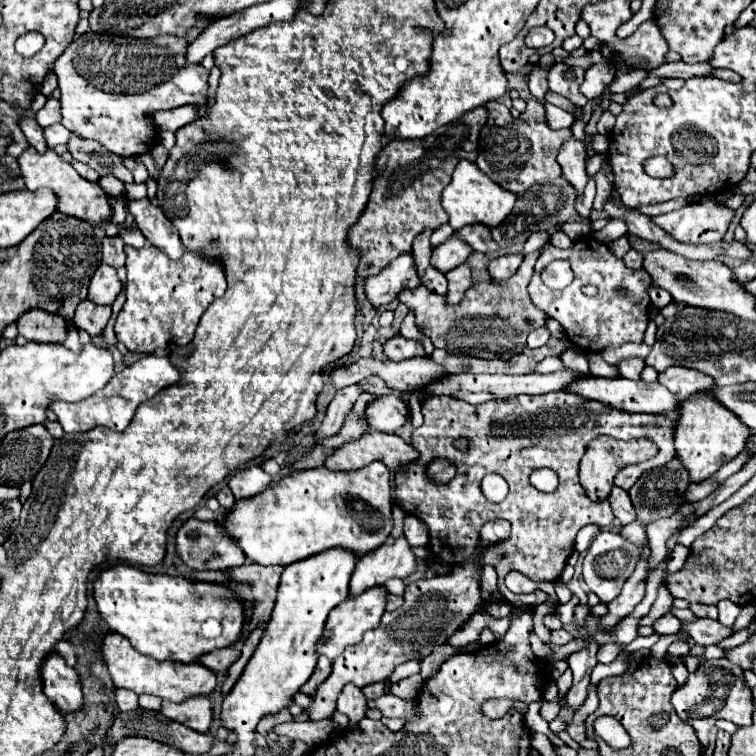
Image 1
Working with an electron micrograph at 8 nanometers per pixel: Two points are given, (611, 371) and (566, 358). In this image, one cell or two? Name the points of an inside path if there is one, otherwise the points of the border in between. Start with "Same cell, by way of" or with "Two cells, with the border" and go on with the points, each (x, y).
Two cells, with the border (583, 353), (590, 367), (590, 375)

